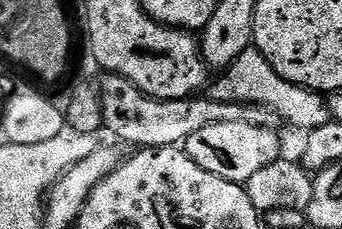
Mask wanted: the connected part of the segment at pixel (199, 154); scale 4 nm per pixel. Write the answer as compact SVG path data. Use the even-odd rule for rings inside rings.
M216 122L189 136L184 151L190 155L192 162L196 162L196 166L204 166L208 174L216 174L216 178L244 186L252 174L264 170L264 166L272 166L272 162L283 155L282 140L274 131L273 127L261 128L248 122Z

